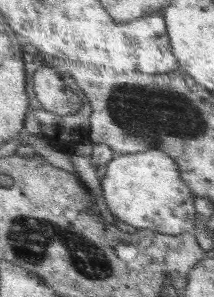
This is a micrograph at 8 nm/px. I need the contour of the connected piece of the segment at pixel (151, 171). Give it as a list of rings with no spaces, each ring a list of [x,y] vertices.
[[[153,149],[135,154],[118,154],[108,165],[106,178],[101,186],[107,207],[116,219],[131,224],[138,229],[148,228],[172,236],[194,232],[196,218],[198,218],[196,208],[196,197],[198,196],[194,194],[189,183],[182,178],[181,166],[174,156],[166,153],[166,151]]]

